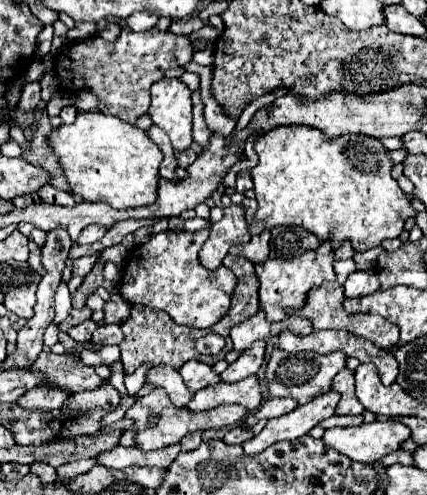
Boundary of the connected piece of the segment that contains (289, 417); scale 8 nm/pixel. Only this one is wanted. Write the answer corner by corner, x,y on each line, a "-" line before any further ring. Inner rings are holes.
328,391
326,395
316,397
310,403
296,407
294,411
286,413
284,417
270,419
266,423
266,427
260,431
260,435
256,435
254,439
250,439
248,443
242,445
244,453
258,455
266,447
270,447
278,441
292,441
292,439
306,435
322,419
328,419
334,415
334,407
336,407
338,399
340,399
340,393

